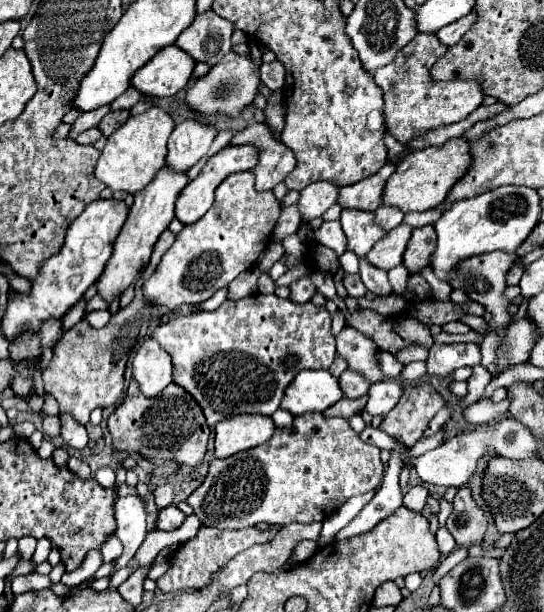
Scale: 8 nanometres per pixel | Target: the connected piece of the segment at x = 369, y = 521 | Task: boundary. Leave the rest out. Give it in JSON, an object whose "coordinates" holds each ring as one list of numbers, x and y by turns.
{"coordinates":[[392,452,380,490,376,490,376,496,360,510,360,514,336,534,336,540,348,540,370,532,378,522,388,518,396,508,402,506,402,492,398,486,400,468,402,468,400,454]]}

